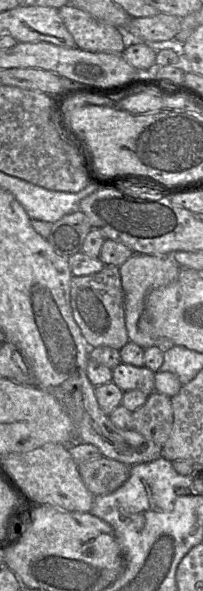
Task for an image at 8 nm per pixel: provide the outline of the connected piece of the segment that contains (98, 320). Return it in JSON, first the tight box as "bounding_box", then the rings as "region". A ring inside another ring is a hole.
{"bounding_box":[70,265,129,350],"region":[[[105,265],[100,272],[91,275],[72,275],[70,303],[73,318],[89,348],[109,346],[120,350],[129,341],[125,327],[124,292],[119,267]]]}

